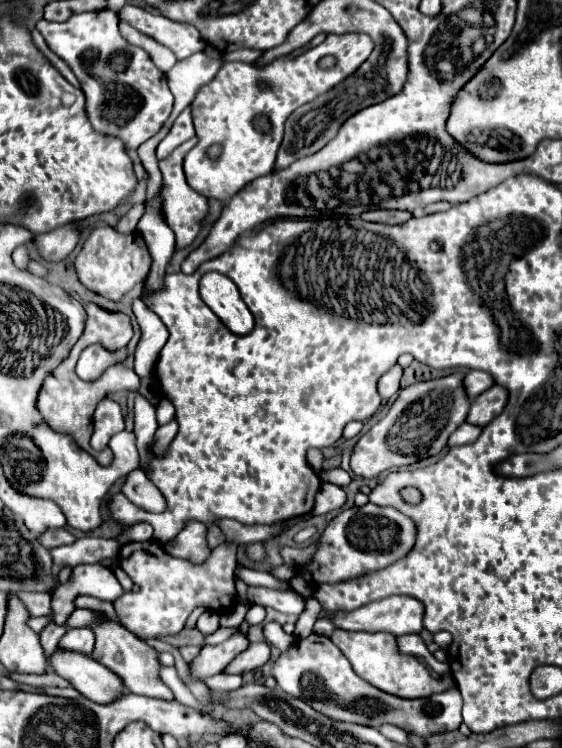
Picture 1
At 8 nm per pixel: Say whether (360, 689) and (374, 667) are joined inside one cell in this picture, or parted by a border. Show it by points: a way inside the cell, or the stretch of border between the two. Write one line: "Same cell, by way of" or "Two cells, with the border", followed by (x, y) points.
Two cells, with the border (347, 659), (350, 661), (354, 672), (360, 675), (360, 678), (367, 680), (372, 686), (376, 686), (376, 688), (390, 694)

